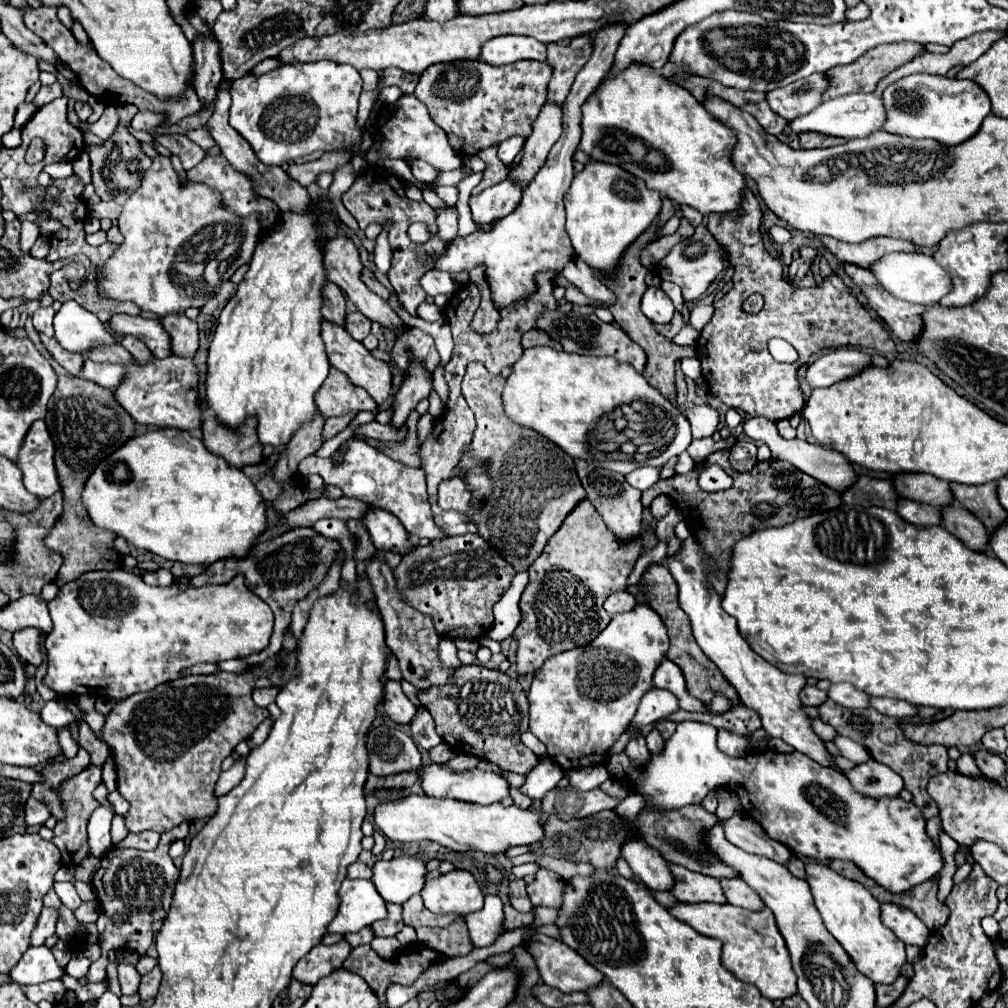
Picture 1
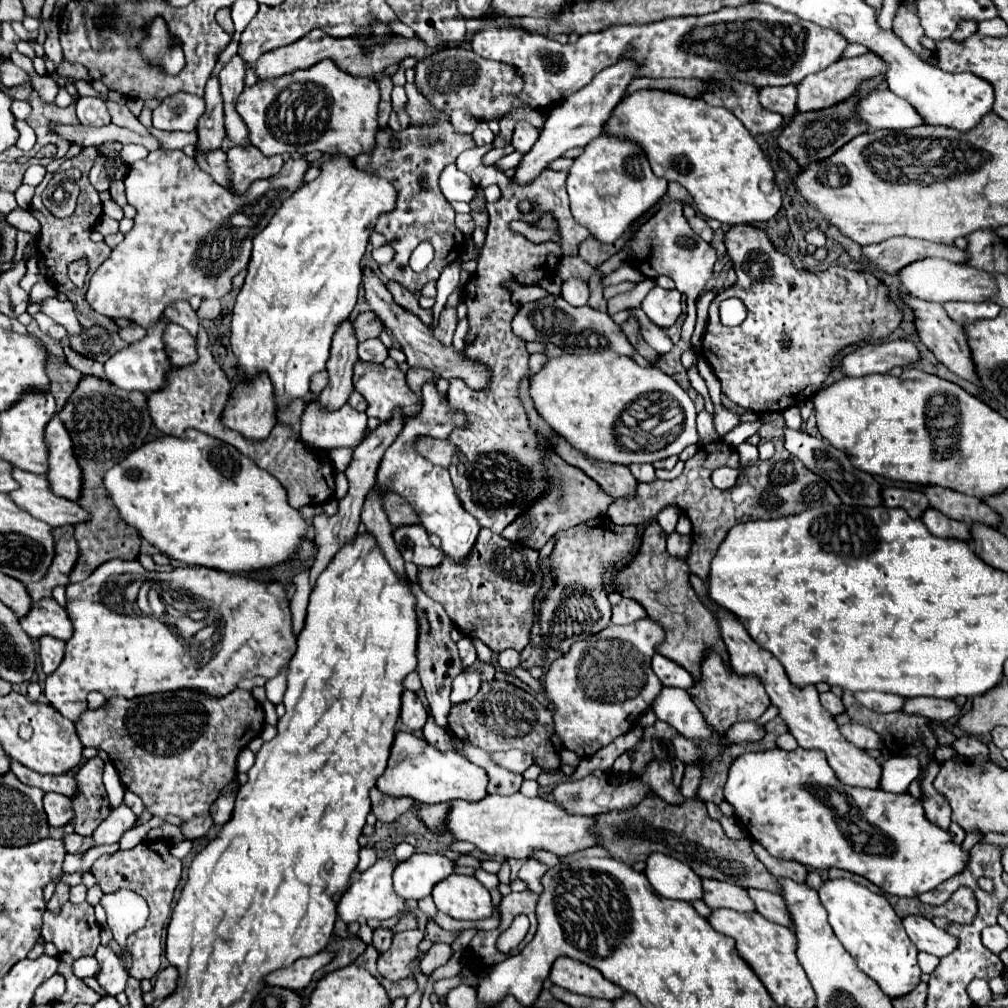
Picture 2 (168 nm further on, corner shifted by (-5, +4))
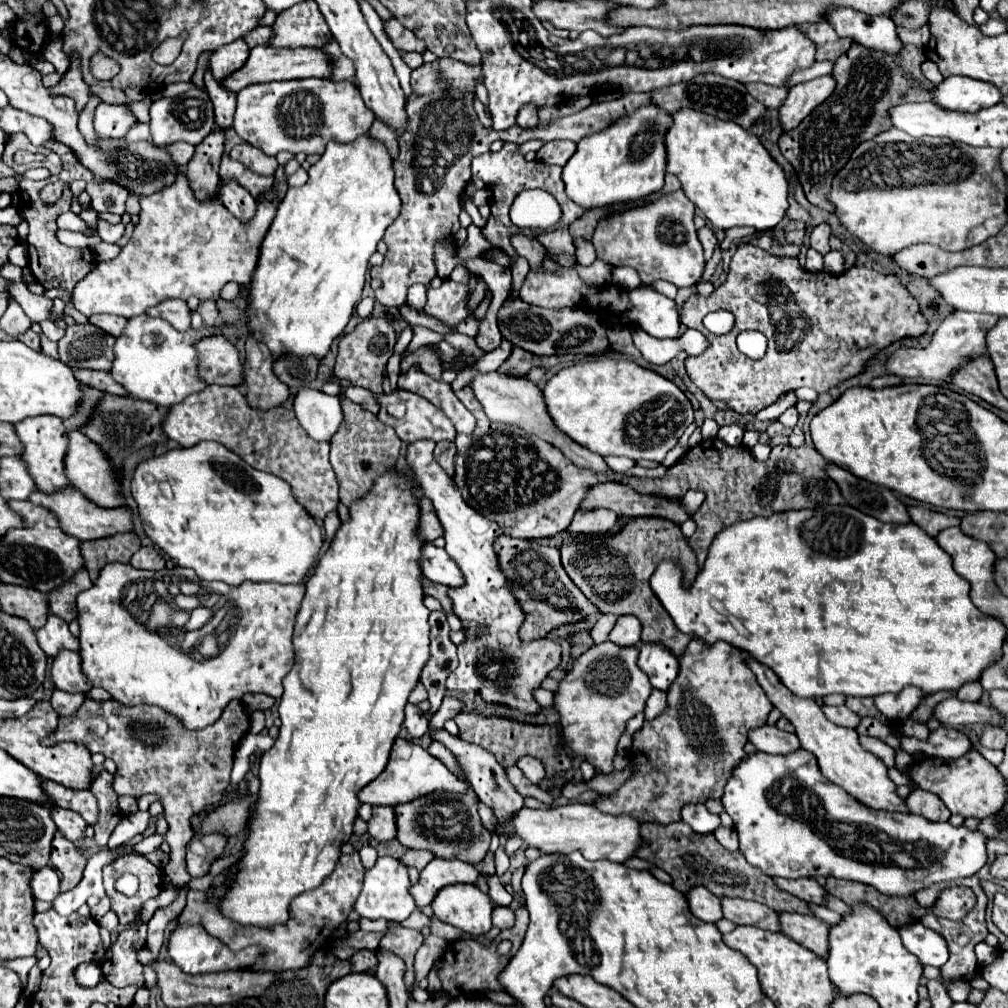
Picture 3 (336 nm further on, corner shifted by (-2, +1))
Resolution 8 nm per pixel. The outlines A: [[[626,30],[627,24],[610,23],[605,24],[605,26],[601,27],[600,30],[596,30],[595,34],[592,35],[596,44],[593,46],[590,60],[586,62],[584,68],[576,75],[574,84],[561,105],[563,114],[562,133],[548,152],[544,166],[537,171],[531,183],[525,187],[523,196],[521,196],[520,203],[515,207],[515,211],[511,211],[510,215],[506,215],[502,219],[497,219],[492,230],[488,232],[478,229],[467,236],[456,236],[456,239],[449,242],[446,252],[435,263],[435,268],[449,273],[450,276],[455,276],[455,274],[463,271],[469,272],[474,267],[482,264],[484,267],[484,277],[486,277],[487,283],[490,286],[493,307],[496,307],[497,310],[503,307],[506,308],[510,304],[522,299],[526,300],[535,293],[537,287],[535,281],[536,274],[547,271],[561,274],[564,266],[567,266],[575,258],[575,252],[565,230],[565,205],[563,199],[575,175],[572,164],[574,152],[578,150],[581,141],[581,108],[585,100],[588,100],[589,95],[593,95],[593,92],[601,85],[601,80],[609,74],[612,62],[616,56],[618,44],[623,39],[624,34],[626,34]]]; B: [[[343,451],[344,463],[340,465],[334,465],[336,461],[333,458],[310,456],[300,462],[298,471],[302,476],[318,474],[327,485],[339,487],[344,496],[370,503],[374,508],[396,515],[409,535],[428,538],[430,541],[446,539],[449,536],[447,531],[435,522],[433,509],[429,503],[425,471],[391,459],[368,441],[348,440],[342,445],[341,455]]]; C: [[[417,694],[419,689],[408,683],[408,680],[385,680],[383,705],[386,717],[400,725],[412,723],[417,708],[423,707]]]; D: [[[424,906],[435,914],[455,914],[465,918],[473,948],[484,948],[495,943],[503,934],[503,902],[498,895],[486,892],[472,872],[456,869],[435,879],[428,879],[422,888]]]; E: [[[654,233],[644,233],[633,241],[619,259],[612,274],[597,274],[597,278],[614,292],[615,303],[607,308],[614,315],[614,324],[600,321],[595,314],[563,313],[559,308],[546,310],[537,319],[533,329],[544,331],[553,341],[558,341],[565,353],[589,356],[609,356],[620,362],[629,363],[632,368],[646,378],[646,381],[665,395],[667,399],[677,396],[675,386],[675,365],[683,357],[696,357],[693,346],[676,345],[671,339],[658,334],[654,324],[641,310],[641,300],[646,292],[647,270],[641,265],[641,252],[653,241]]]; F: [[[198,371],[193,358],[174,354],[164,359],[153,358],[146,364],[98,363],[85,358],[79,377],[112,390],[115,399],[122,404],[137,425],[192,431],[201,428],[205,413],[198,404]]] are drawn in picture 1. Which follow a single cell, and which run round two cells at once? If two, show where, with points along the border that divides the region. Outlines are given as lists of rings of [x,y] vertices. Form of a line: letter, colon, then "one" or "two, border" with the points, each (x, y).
A: one
B: one
C: two, border (401, 682), (400, 686), (403, 693), (416, 708)
D: two, border (486, 892), (483, 905), (478, 910), (464, 917)
E: two, border (614, 323), (645, 354), (645, 365), (641, 373)
F: two, border (129, 364), (126, 375), (115, 391)

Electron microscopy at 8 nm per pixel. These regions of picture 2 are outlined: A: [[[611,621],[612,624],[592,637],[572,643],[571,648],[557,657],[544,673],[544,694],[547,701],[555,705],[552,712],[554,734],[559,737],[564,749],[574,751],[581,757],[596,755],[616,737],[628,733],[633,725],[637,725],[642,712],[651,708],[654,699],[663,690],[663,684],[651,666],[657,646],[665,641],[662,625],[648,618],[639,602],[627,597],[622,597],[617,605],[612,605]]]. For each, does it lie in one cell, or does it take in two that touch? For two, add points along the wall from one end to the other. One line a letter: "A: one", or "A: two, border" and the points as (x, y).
A: two, border (646, 616), (642, 616), (628, 624), (612, 624)

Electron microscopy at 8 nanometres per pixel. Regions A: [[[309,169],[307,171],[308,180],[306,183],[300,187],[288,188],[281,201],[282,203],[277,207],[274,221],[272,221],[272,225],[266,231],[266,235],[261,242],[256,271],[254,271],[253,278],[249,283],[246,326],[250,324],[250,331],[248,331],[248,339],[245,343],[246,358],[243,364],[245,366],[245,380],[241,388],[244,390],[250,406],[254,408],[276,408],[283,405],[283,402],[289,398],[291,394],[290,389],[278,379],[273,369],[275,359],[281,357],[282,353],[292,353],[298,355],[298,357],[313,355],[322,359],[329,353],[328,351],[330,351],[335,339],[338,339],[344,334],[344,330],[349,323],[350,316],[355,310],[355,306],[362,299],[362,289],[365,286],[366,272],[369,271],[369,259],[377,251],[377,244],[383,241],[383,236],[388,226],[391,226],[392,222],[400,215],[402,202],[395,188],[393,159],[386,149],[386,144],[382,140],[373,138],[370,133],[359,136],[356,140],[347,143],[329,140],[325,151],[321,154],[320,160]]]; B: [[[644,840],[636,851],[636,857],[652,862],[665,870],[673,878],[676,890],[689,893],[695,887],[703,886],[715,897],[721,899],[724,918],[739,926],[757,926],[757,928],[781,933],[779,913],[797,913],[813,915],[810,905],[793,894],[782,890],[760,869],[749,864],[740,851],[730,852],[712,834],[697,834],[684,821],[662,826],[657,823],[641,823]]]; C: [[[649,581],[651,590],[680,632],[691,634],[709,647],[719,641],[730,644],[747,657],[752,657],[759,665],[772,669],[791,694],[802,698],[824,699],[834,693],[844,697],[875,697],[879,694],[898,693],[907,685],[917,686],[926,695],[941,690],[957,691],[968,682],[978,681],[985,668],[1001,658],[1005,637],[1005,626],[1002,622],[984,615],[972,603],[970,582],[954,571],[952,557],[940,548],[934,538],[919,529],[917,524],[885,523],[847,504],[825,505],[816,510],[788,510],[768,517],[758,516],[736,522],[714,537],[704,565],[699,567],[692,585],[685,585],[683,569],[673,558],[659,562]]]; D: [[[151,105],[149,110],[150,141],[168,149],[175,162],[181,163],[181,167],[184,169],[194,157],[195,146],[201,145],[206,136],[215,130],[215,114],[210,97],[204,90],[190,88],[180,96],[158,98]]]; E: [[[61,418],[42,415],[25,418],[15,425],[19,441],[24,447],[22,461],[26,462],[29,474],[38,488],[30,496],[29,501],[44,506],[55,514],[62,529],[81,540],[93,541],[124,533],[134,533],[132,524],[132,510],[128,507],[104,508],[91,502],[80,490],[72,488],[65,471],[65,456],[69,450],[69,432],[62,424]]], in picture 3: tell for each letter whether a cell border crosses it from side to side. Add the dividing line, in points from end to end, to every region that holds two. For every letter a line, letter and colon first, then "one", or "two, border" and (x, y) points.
A: two, border (249, 334), (263, 342), (275, 358)
B: two, border (721, 899), (723, 897), (752, 899), (767, 905), (778, 913)
C: one
D: two, border (194, 146), (187, 142), (177, 141), (165, 147)
E: two, border (71, 488), (62, 488), (58, 492), (52, 493), (38, 490)

